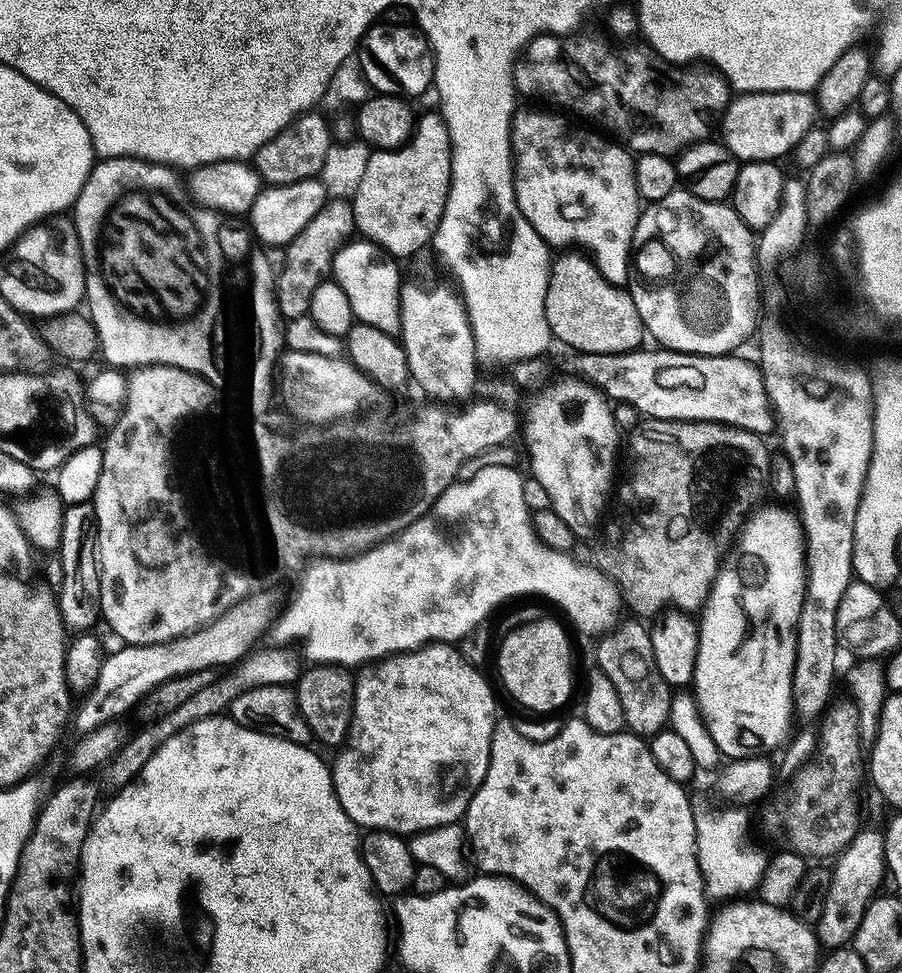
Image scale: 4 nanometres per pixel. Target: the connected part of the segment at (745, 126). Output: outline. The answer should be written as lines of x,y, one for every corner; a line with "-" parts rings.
798,91
747,92
735,95
720,120
722,142
736,156
748,163
756,160
775,161
795,149
818,118
816,99
811,93

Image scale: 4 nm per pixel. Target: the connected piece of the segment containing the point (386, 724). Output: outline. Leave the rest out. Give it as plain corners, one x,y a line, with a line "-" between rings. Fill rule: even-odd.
429,642
408,652
389,654
369,663
359,669
355,677
356,692
352,695
352,714
348,725
346,743
339,749
336,761
331,761
332,781
334,790
338,794
338,802
342,802
342,810
364,830
377,832
394,832
405,838
418,832
425,832
427,828
437,828
443,824
457,823
470,806
470,798
478,790
478,786
486,778
486,770
490,762
490,746
492,745
492,731
496,725
496,696
488,685
486,677
480,673
481,669
470,663
462,654
459,647
448,642

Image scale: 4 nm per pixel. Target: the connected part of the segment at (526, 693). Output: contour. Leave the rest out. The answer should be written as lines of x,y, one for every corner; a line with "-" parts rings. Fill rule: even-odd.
532,620
516,628
500,644
500,680
524,708
552,712
572,696
572,648
556,620

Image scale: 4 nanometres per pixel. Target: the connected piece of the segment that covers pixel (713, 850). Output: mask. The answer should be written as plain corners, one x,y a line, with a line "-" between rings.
728,810
721,816
696,817
696,857
700,863
700,872
704,875
704,887
713,901
728,902
733,898
743,897
748,891
755,889
764,873
766,856
755,852
748,845
744,831
748,828
747,811

